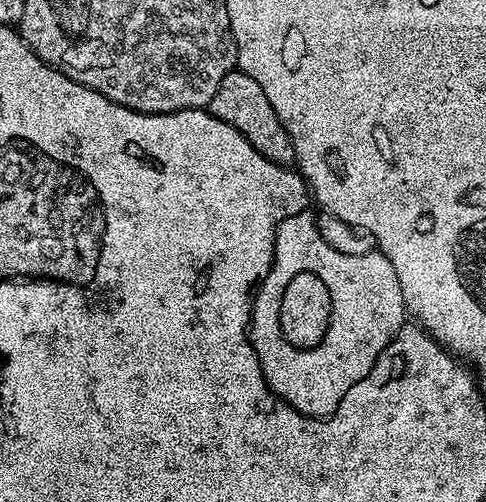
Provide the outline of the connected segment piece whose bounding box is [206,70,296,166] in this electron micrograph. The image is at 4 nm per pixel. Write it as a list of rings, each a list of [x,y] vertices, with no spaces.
[[[234,70],[222,78],[222,86],[218,86],[218,94],[209,102],[206,109],[211,116],[234,126],[258,150],[258,154],[265,156],[270,162],[292,166],[296,163],[294,142],[290,142],[290,134],[286,134],[286,126],[278,122],[278,114],[274,114],[274,106],[266,99],[266,93],[254,78],[245,72]]]

